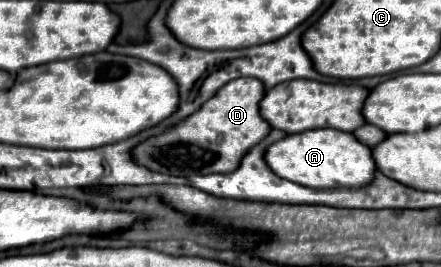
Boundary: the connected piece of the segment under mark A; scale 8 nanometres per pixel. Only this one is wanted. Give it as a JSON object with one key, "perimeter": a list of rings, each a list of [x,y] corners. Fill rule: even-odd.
{"perimeter":[[[328,128],[286,136],[284,140],[278,140],[272,146],[268,146],[264,158],[268,166],[276,170],[276,174],[282,176],[284,180],[292,180],[300,186],[318,190],[340,186],[364,186],[372,182],[372,174],[376,174],[378,170],[370,146],[356,142],[354,134],[344,134]]]}

